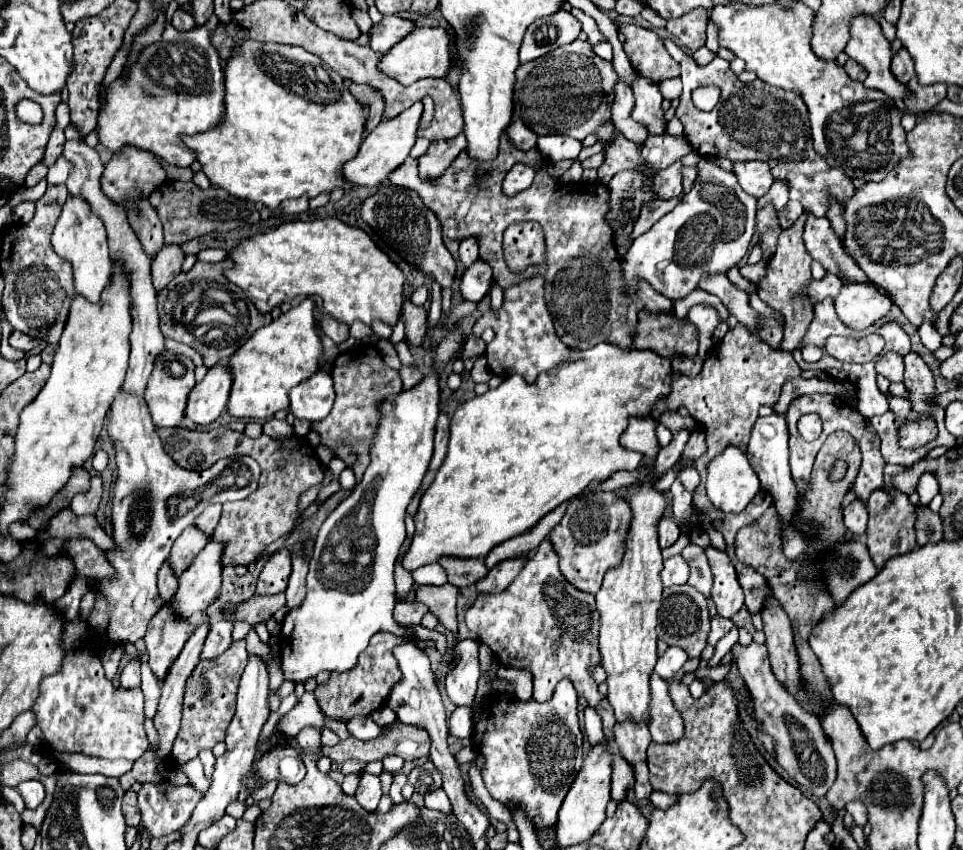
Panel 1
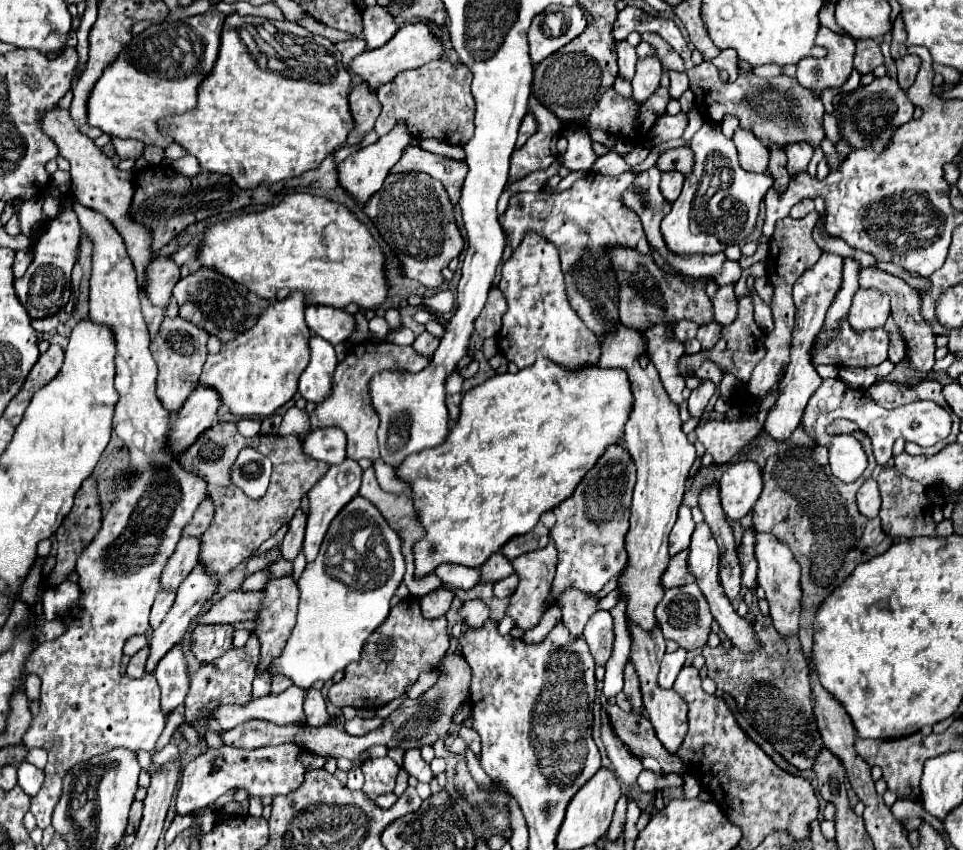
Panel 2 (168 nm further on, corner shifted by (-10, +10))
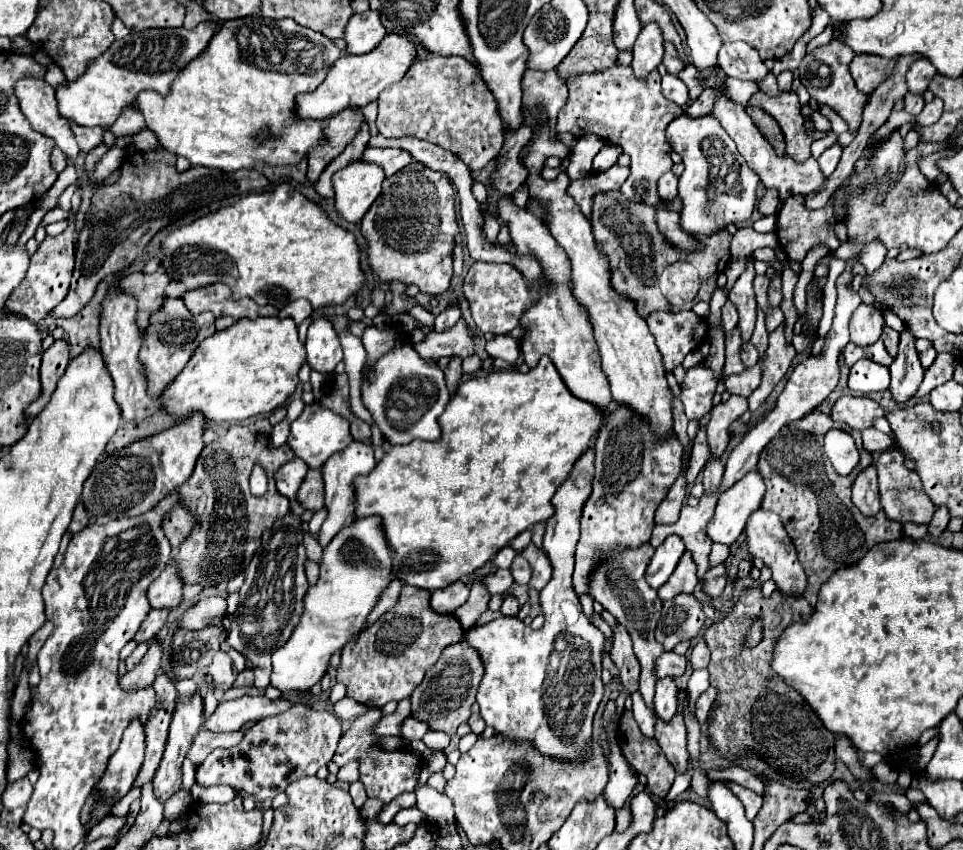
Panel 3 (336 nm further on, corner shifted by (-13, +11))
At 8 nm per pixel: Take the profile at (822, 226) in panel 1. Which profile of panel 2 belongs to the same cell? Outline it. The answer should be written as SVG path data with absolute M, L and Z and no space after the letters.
M862 267L860 269L860 287L862 289L870 289L872 287L872 289L882 291L884 295L890 295L890 305L892 305L890 307L890 317L894 319L898 331L904 337L908 363L910 363L912 369L916 369L916 371L926 375L932 369L932 365L934 365L934 351L936 351L934 339L936 337L932 333L932 327L928 323L924 323L924 319L920 315L920 305L918 305L920 297L918 297L918 293L906 281L902 281L900 277L894 277L894 275L886 273L886 271L880 271L876 267Z

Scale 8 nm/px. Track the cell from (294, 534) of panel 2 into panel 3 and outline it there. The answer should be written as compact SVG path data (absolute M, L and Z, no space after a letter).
M309 470L301 488L297 490L297 502L311 512L319 512L323 508L323 486L321 486L321 472Z

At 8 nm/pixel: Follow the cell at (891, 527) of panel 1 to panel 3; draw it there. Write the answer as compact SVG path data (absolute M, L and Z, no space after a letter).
M887 450L881 454L879 462L875 464L877 472L879 472L879 494L881 494L881 508L885 510L889 520L907 524L929 524L933 514L935 514L935 506L933 502L925 496L923 488L921 488L921 480L917 476L917 472L905 470L903 466L903 458L897 450Z

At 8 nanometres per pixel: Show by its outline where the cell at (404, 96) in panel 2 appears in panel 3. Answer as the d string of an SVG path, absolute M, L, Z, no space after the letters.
M429 56L415 62L401 82L379 94L377 128L387 138L413 136L459 156L469 170L485 168L503 146L497 104L481 72L463 56Z

